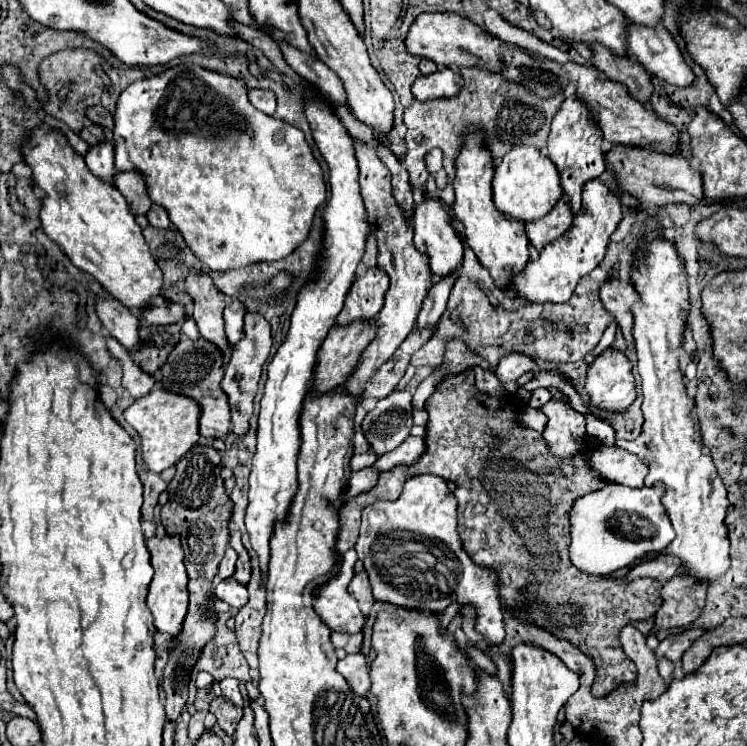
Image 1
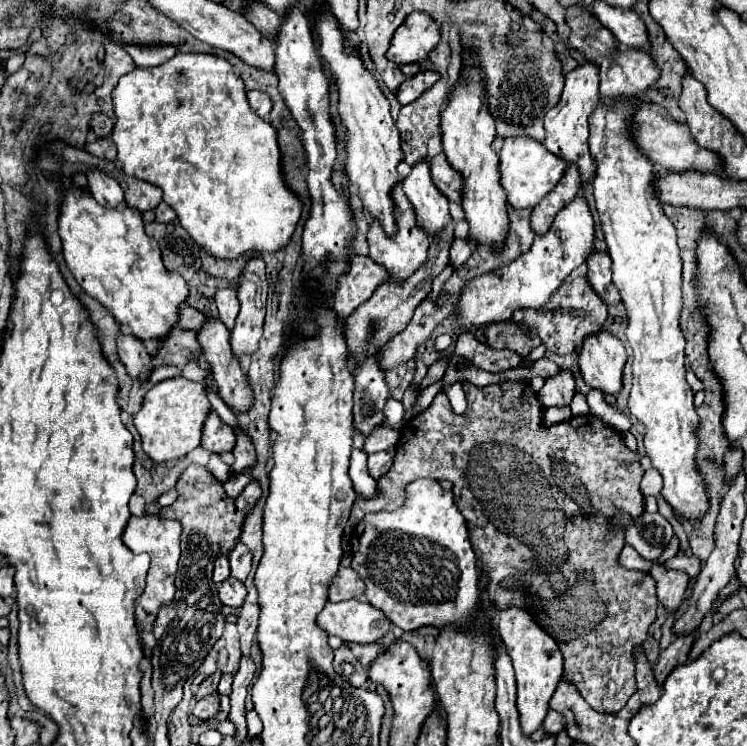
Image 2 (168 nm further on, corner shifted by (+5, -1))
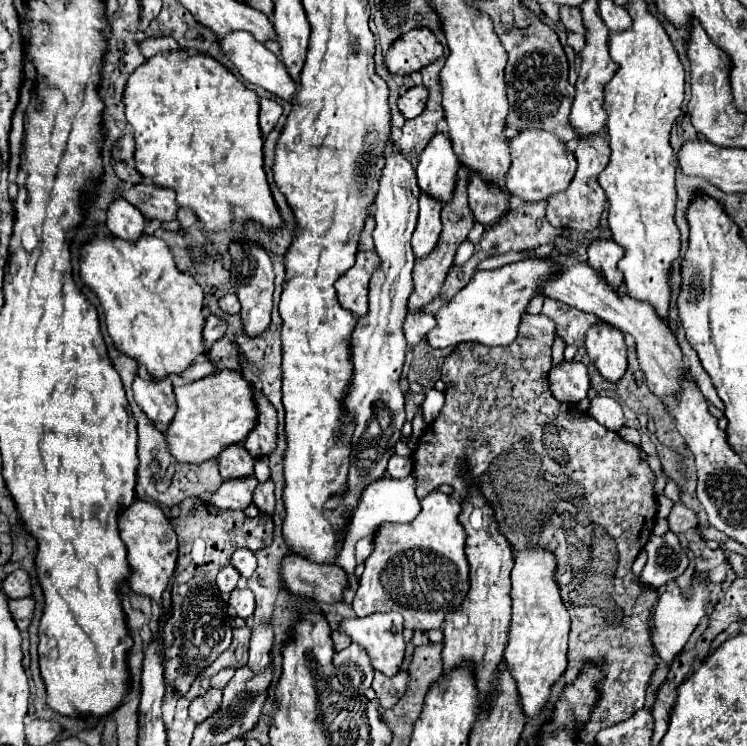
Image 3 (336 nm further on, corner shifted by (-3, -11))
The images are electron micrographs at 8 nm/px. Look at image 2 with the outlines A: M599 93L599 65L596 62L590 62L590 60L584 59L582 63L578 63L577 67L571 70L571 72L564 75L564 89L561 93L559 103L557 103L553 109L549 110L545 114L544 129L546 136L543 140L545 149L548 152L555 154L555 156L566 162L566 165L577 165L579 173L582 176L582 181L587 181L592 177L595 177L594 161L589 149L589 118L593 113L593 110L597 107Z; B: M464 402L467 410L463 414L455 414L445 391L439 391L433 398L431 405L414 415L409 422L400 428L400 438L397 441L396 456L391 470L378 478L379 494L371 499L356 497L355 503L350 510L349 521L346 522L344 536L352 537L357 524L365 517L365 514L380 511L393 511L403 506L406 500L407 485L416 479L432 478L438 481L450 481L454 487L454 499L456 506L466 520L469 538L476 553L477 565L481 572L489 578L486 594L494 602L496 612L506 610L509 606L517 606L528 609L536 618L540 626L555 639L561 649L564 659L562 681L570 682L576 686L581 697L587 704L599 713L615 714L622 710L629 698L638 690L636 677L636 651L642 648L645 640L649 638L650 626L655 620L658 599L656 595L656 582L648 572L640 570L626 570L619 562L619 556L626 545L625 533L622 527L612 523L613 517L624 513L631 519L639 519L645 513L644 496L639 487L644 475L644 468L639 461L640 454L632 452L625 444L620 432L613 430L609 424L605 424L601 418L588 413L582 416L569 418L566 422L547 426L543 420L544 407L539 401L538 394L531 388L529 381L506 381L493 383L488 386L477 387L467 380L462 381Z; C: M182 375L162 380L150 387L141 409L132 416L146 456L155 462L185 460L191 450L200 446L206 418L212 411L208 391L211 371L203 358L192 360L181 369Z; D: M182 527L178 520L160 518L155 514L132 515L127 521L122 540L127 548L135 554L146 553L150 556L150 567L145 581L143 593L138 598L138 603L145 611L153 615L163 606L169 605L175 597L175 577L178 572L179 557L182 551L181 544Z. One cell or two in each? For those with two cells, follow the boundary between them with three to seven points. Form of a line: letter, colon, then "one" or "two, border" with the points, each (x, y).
A: one
B: one
C: two, border (210, 374), (202, 380), (194, 380), (182, 376)
D: one

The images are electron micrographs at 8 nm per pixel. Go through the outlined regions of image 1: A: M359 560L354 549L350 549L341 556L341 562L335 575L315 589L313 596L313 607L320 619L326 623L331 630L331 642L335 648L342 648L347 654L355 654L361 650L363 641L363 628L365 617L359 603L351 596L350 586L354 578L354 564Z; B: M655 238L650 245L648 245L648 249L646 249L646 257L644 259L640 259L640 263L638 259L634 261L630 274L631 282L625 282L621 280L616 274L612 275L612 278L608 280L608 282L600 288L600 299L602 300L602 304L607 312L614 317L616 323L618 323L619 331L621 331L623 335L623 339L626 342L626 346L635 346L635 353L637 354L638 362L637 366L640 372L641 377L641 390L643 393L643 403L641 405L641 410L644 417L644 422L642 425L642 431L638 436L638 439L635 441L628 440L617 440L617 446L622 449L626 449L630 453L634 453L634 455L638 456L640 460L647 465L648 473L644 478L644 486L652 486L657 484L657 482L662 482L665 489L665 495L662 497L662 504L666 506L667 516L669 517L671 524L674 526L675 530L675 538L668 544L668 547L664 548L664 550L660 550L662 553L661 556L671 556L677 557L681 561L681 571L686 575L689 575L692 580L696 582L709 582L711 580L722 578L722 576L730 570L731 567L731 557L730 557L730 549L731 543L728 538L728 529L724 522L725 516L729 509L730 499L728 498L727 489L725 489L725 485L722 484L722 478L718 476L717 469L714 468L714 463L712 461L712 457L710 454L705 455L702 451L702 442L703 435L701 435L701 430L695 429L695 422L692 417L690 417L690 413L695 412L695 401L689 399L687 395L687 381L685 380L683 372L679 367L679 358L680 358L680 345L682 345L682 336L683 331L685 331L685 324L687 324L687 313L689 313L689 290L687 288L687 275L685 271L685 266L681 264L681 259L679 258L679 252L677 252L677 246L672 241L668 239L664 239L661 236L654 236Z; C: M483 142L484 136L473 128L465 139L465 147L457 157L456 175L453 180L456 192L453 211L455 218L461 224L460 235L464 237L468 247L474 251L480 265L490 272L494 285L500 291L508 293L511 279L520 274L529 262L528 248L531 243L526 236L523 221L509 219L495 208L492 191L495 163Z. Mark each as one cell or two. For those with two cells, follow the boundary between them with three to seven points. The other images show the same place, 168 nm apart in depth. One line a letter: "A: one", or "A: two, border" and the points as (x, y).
A: two, border (331, 632), (336, 630), (347, 633), (361, 633)
B: two, border (631, 282), (638, 294), (638, 300), (631, 307), (631, 335), (635, 345)
C: one

